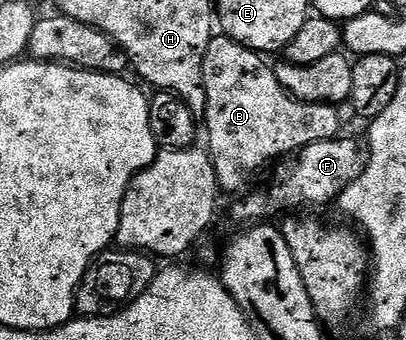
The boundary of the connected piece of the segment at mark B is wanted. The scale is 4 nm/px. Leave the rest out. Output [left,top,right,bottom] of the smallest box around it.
[202,34,340,193]

